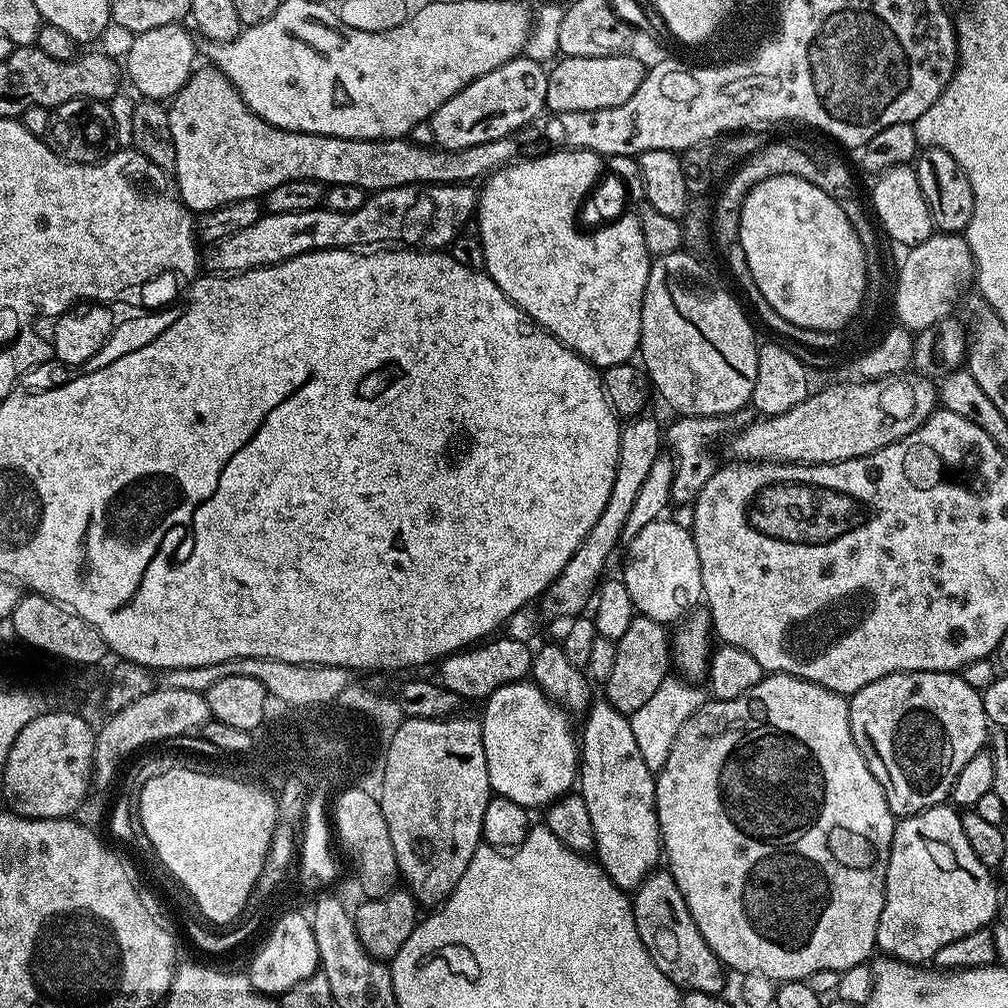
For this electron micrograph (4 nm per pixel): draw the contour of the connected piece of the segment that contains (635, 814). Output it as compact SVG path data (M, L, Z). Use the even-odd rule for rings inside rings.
M596 698L591 701L590 711L584 718L584 736L582 732L578 740L578 795L586 802L594 826L594 856L617 886L635 890L662 860L660 823L656 813L656 778L646 762L642 762L642 754L634 743L631 719L625 713L613 708L607 698Z

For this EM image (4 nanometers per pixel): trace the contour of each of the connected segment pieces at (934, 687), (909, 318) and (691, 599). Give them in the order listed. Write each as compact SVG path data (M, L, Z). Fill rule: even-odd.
M895 672L886 678L878 678L878 682L870 682L870 686L858 690L850 697L848 713L850 714L850 734L854 734L854 742L862 754L862 758L866 758L866 766L870 766L870 774L874 774L874 778L878 778L878 782L886 794L886 802L890 806L892 815L897 818L913 816L936 804L945 803L951 797L954 778L958 778L958 774L962 774L962 766L966 766L966 762L970 762L970 758L974 758L974 754L981 752L990 736L990 725L986 718L986 710L982 710L980 692L968 685L956 672Z
M937 233L922 243L907 249L906 255L894 282L892 294L892 307L896 312L897 320L903 327L911 332L922 331L938 321L949 317L953 313L953 306L960 290L973 279L975 264L970 254L967 240L957 233Z
M669 518L647 523L627 543L622 579L639 615L669 625L681 621L703 599L701 563L691 531Z

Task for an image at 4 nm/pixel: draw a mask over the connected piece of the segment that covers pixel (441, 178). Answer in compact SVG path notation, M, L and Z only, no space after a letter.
M215 66L207 67L193 71L192 77L184 83L180 92L171 97L167 105L170 134L174 134L175 191L180 203L193 214L209 212L239 200L255 200L274 190L274 186L282 186L282 182L291 180L317 180L325 186L362 186L368 194L425 184L472 184L483 181L499 168L505 168L517 159L515 140L520 144L536 144L540 140L540 132L536 126L529 126L515 133L514 139L507 136L494 142L478 142L478 146L466 146L462 150L448 152L435 146L420 147L408 138L347 140L309 132L288 132L285 128L275 128L261 116L251 112L240 96L240 91L225 78L223 71Z

